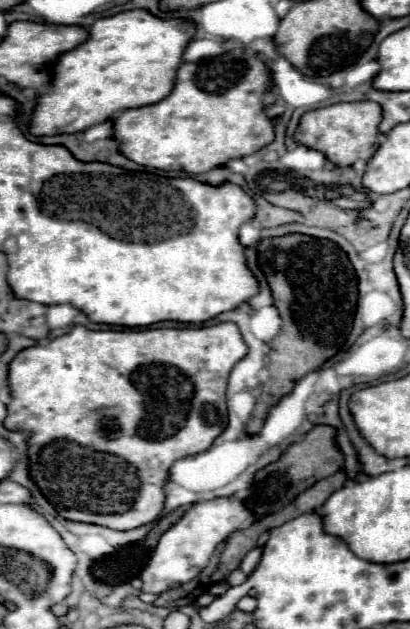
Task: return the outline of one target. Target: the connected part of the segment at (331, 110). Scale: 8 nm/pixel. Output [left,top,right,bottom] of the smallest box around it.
[295,100,383,166]

